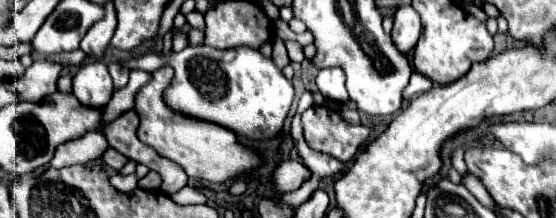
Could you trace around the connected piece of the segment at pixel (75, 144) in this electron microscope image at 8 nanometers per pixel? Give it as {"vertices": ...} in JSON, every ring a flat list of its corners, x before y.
{"vertices":[[100,130,86,132,86,136,66,142,64,146,58,146,54,150,54,156,50,160,50,166,62,168,62,166,74,166,74,164,86,164,90,160,96,160,102,156,102,152,108,148,106,136]]}

